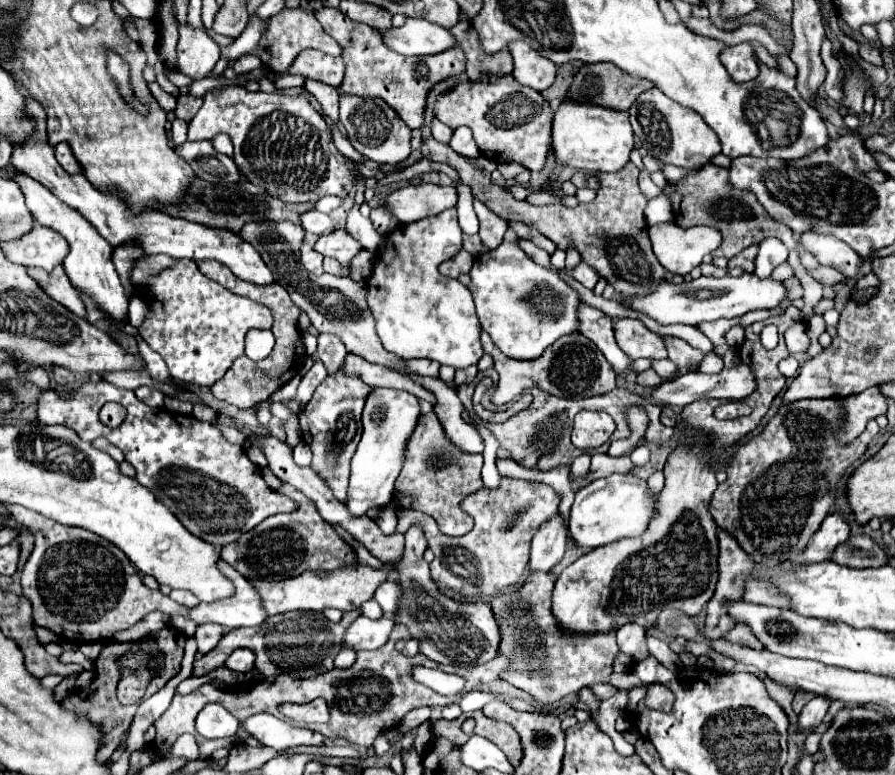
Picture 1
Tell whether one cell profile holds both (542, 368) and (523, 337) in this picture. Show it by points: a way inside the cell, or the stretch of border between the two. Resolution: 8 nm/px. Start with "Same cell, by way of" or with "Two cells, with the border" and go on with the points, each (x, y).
Two cells, with the border (482, 330), (489, 334), (489, 337), (491, 337), (496, 348), (499, 348), (501, 353), (519, 361), (537, 360), (561, 337), (579, 332)

